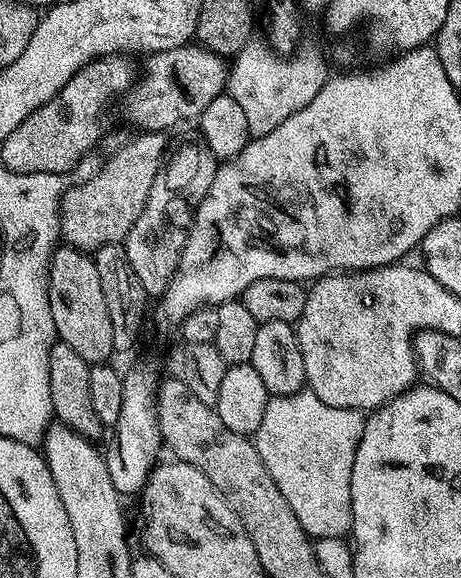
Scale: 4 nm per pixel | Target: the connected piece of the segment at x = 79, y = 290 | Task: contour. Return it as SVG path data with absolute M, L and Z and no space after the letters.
M57 247L48 267L48 297L59 343L70 346L89 366L109 363L114 356L114 330L110 327L110 310L106 310L95 259L79 248Z

